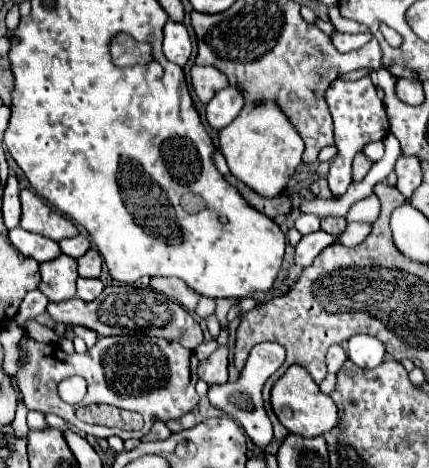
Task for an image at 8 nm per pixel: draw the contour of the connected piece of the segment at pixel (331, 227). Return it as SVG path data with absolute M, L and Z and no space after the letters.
M322 217L320 219L320 227L334 237L340 237L344 233L346 225L348 225L348 221L344 217Z

